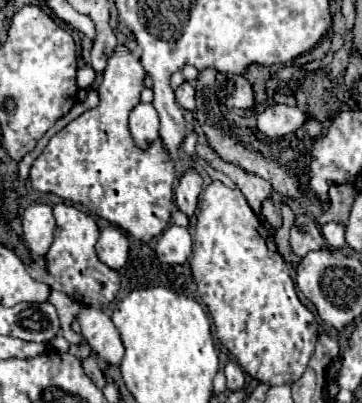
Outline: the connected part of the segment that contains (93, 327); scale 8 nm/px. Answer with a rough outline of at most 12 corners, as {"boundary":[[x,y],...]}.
{"boundary":[[82,306],[78,322],[92,352],[120,366],[124,344],[110,316]]}

